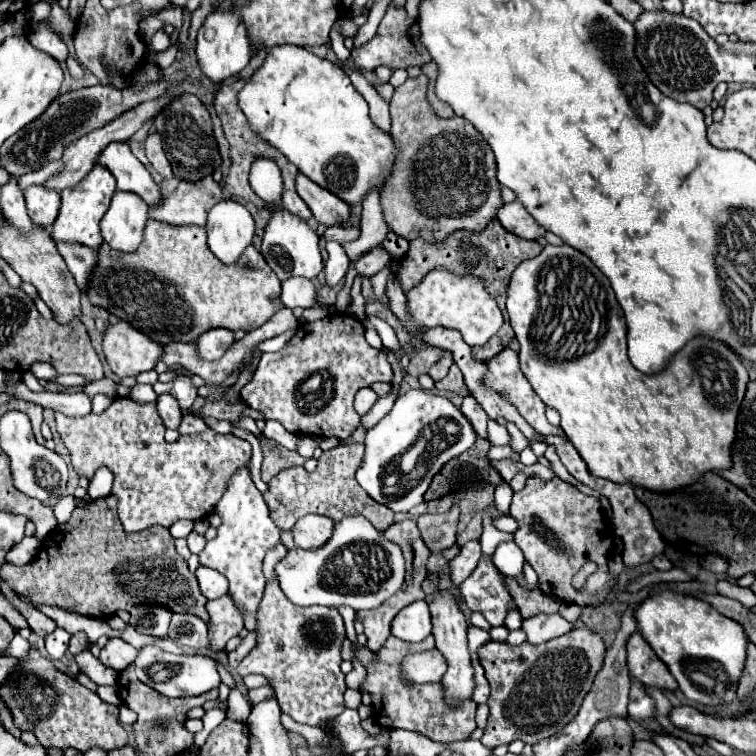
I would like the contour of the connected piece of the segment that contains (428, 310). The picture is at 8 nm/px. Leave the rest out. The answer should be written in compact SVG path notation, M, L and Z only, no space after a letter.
M435 268L425 276L425 280L417 288L409 290L405 296L411 310L411 320L403 322L403 326L415 336L421 336L419 326L445 326L459 330L469 346L481 346L493 334L497 334L497 330L503 324L503 314L497 302L485 292L481 280L471 276L461 278L443 268Z

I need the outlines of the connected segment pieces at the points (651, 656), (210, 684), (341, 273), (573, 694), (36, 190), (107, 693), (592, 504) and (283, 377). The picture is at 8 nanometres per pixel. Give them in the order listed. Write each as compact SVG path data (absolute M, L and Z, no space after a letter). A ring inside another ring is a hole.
M633 632L627 640L627 666L629 674L651 688L675 690L677 682L669 674L669 668L659 660L659 656L645 644L639 632Z
M145 646L135 658L135 664L137 664L137 678L167 698L201 696L213 688L219 688L221 684L217 662L211 656L203 654L169 654L157 646Z
M327 242L327 252L329 256L325 260L325 280L329 286L337 286L345 278L345 272L349 268L349 256L341 248L341 244L333 242Z
M573 628L565 636L533 646L529 642L511 646L507 642L489 642L479 648L479 660L491 684L489 720L481 742L487 748L523 740L537 744L557 734L577 714L585 694L591 690L605 656L603 640L587 628Z
M43 184L27 186L25 200L27 200L27 210L33 224L49 228L59 212L59 194L51 188L45 188Z
M98 686L96 693L104 702L109 704L119 706L122 703L117 686Z
M529 478L527 486L521 492L513 494L509 514L519 522L515 544L523 550L525 560L537 572L541 590L545 594L555 596L561 602L579 606L601 604L603 600L609 600L611 588L617 584L607 574L607 556L613 547L614 535L605 524L597 498L585 496L575 486L559 478L549 482L543 482L541 478ZM587 560L599 564L599 578L589 580L581 590L573 590L571 578Z
M329 314L323 320L301 324L297 328L297 334L279 352L263 354L253 380L241 388L241 396L249 408L261 410L267 416L267 420L279 420L293 434L299 432L319 438L335 436L339 440L347 440L359 426L359 414L353 408L353 398L357 390L371 386L373 382L391 382L391 380L393 380L393 370L387 360L387 354L367 344L363 324L349 314ZM313 374L315 374L315 390L307 386Z

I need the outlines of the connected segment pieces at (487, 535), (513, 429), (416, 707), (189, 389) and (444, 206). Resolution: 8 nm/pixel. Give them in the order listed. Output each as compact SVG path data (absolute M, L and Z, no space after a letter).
M486 508L482 512L483 516L483 534L481 534L481 548L483 548L483 554L485 556L491 556L494 553L495 546L501 544L501 542L513 542L513 534L509 532L501 532L497 530L493 524L491 524L492 514L489 508Z
M507 424L507 430L509 430L509 434L511 434L511 448L515 450L515 452L521 452L527 444L529 444L529 440L523 436L523 432L515 426L515 424Z
M391 636L385 646L377 652L377 660L367 666L367 680L361 686L361 690L367 690L373 696L373 718L379 726L383 728L405 728L419 732L435 742L457 742L457 740L467 740L475 726L475 710L477 704L473 700L463 700L455 708L447 704L445 698L445 688L443 684L409 684L403 680L401 672L401 662L407 654L417 654L431 650L431 638L409 644L401 642L399 638Z
M191 380L189 382L169 382L167 392L175 396L181 410L189 410L197 398L197 388L191 384Z
M423 74L407 78L389 104L397 160L381 188L381 206L389 230L407 240L443 240L455 230L481 230L503 204L489 144L465 118L439 118L427 102L427 82Z

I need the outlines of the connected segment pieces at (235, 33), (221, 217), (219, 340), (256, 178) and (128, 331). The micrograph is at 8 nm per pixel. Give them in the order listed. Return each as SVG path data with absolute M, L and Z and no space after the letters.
M211 12L197 34L197 62L203 76L207 76L213 84L221 84L241 72L249 60L249 38L241 20L237 20L237 12Z
M225 200L209 210L207 244L223 264L237 264L255 236L255 220L251 212L235 200Z
M223 328L209 330L197 338L201 358L205 358L205 360L219 360L233 342L235 342L233 332L223 330Z
M257 160L251 168L249 182L251 182L251 188L257 192L259 198L263 198L265 202L271 202L273 206L279 204L283 180L281 180L281 172L279 172L275 162Z
M125 322L107 326L103 334L103 352L109 368L119 378L153 370L155 362L161 358L161 346Z

